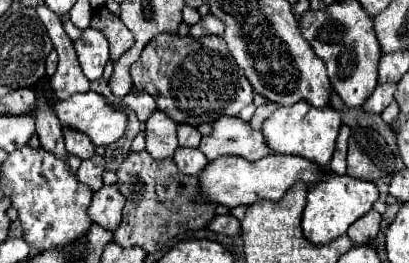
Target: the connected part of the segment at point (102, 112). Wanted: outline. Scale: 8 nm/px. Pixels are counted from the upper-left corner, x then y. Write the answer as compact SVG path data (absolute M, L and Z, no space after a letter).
M94 91L82 93L82 95L78 93L78 95L68 97L64 101L54 99L54 101L50 101L50 109L56 113L56 117L58 117L62 127L74 129L74 131L80 131L80 133L88 135L88 139L94 145L110 145L110 143L118 141L126 131L126 121L128 121L126 113L116 109L116 107L112 107L112 105L108 105L104 101L104 97L100 93L94 93Z

